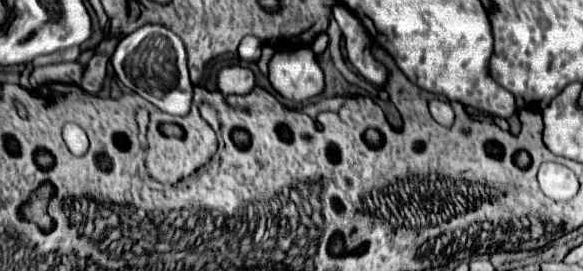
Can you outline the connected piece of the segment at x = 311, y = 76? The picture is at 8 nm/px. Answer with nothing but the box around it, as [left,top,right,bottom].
[268,50,324,102]

